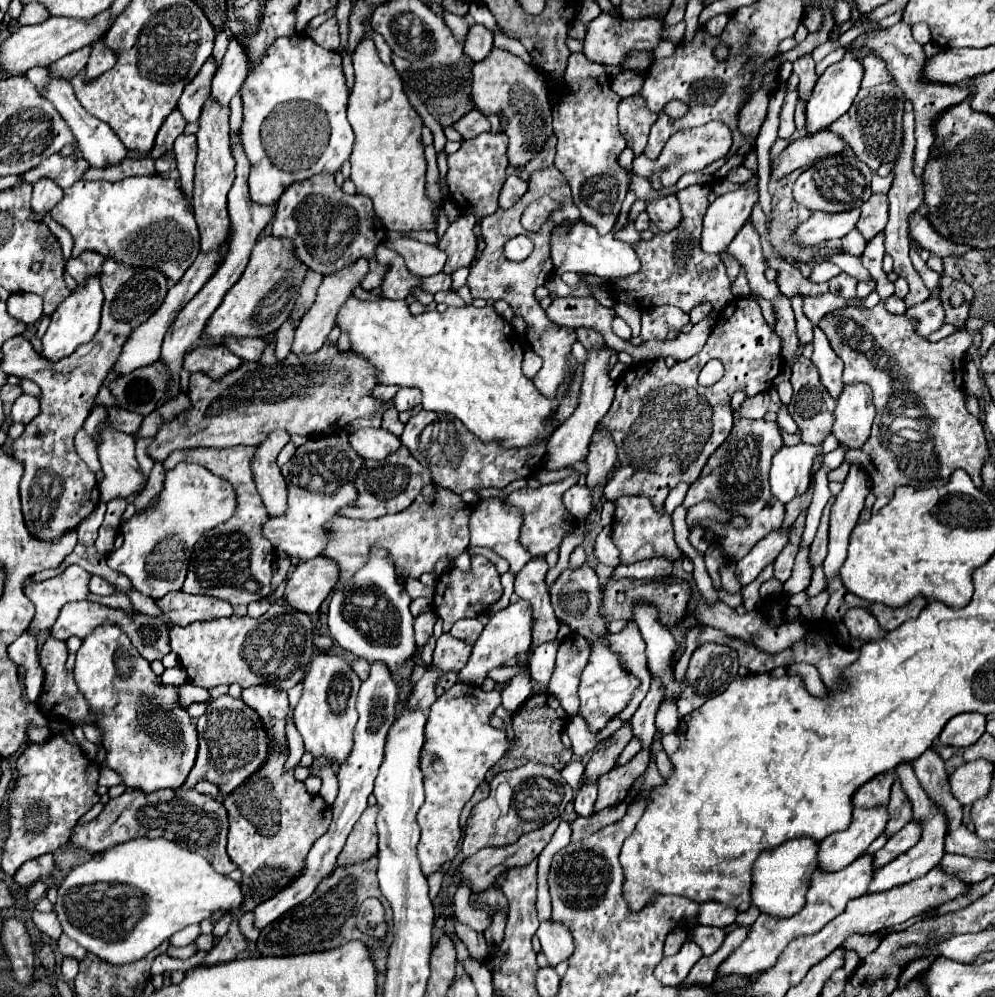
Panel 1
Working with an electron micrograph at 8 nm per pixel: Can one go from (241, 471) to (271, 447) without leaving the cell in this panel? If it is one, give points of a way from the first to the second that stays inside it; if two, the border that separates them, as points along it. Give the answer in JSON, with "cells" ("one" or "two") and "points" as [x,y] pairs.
{"cells":"two","points":[[257,448],[256,456],[251,466],[252,475],[254,476],[260,497],[263,499],[263,504],[267,509],[267,514],[270,517]]}

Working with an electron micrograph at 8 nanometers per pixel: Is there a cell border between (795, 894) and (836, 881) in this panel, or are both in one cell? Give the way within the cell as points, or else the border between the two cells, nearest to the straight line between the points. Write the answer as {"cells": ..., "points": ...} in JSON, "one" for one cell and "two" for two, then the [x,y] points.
{"cells":"two","points":[[762,913],[772,914],[779,918],[790,918],[792,915],[800,912],[805,907],[812,877],[814,877],[814,873],[818,869]]}

